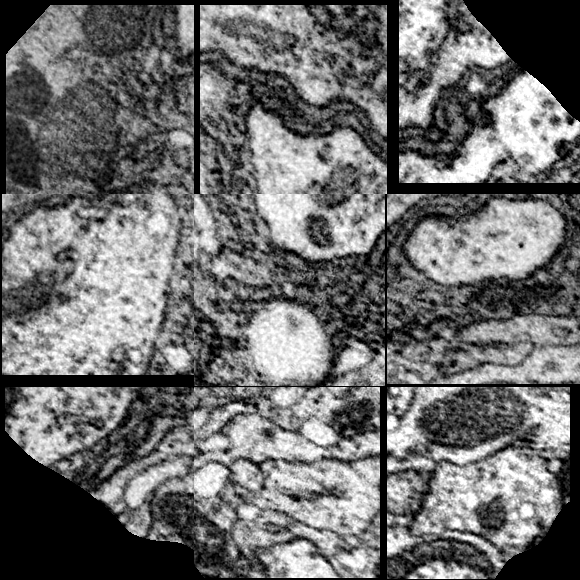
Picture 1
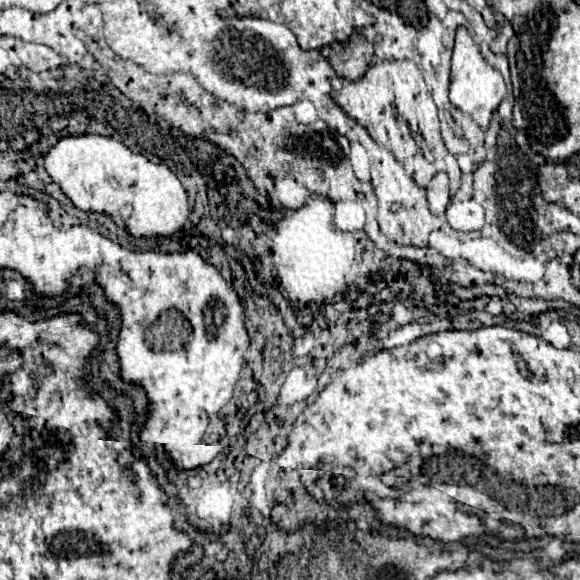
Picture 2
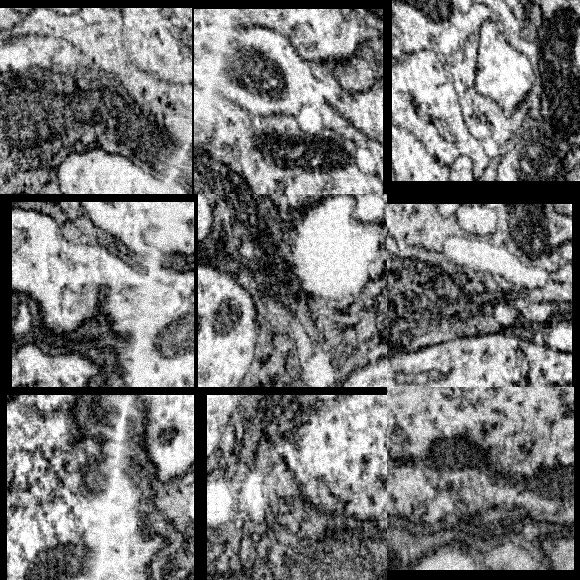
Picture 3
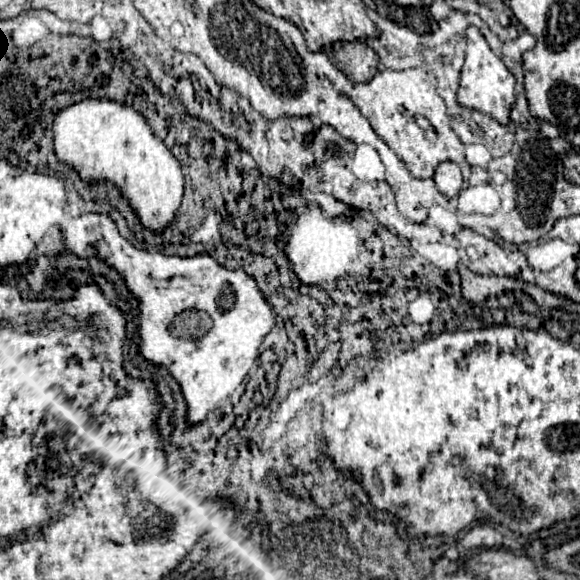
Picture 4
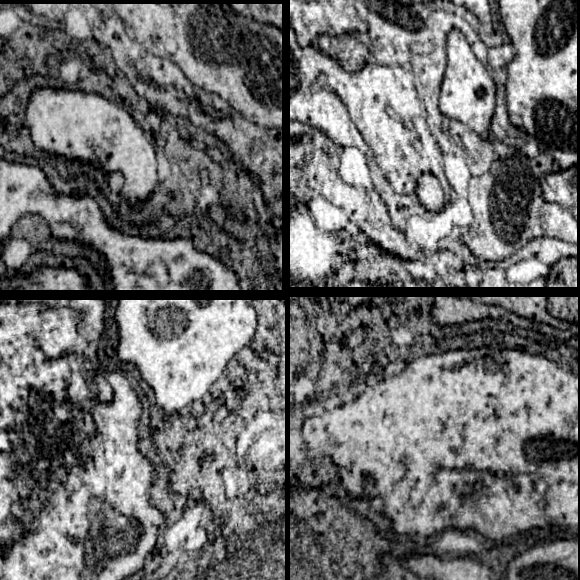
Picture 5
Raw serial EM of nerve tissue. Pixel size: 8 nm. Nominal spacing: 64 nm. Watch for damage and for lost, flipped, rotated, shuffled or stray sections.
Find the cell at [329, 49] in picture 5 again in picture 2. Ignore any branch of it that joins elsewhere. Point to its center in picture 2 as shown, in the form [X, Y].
[351, 60]

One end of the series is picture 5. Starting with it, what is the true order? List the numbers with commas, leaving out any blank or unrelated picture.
5, 4, 1, 2, 3

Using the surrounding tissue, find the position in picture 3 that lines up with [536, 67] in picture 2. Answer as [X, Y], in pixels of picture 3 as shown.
[564, 54]

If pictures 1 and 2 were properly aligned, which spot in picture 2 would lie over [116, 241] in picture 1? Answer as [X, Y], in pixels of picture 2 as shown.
[360, 440]

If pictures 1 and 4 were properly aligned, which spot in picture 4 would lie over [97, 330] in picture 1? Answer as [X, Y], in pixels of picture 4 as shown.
[454, 400]

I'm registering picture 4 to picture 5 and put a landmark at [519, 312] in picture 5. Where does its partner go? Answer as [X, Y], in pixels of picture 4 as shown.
[542, 286]

